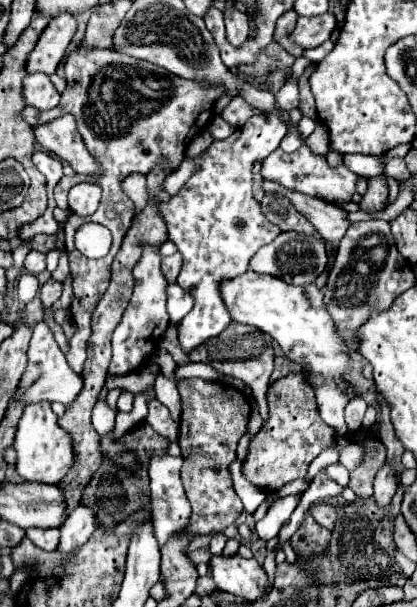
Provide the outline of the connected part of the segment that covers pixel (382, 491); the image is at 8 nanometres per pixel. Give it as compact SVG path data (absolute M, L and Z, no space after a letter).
M385 464L373 482L375 494L373 500L377 502L377 506L387 506L393 498L393 494L397 492L397 474L393 474L393 470L389 470L389 464Z

